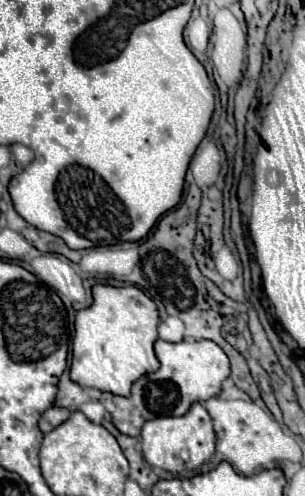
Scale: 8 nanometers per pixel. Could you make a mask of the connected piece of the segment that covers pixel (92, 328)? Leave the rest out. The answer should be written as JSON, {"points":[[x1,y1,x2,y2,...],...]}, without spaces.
{"points":[[95,285,93,303,75,317,73,359,69,377,81,387,109,391,113,395,129,397,133,383,159,369,153,343,157,339,159,311,157,305,139,287]]}

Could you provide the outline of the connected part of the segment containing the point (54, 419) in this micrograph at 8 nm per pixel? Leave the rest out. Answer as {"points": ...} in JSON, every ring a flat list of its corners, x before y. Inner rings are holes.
{"points":[[49,407,43,415,41,415,41,421,39,421,39,429,43,433,49,433,53,431,57,425,61,425,67,417,69,417,69,409,59,409,59,407]]}

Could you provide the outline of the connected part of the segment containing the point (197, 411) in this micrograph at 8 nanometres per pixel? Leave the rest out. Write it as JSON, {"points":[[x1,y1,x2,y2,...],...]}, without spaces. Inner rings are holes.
{"points":[[193,403,187,415,181,417,155,417,145,421,141,431,143,455,151,467,159,467,171,473,195,469,211,459,215,453,215,431,209,413,201,403]]}

